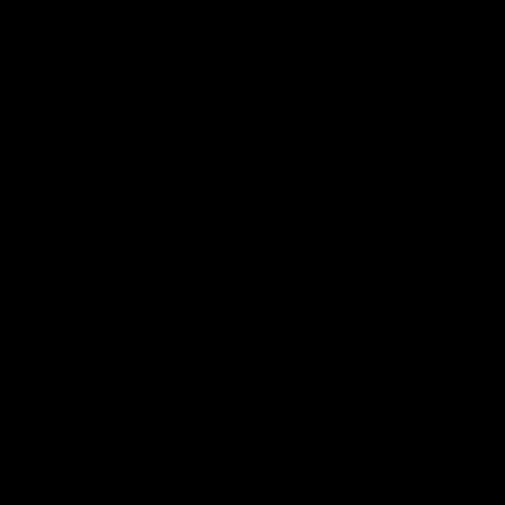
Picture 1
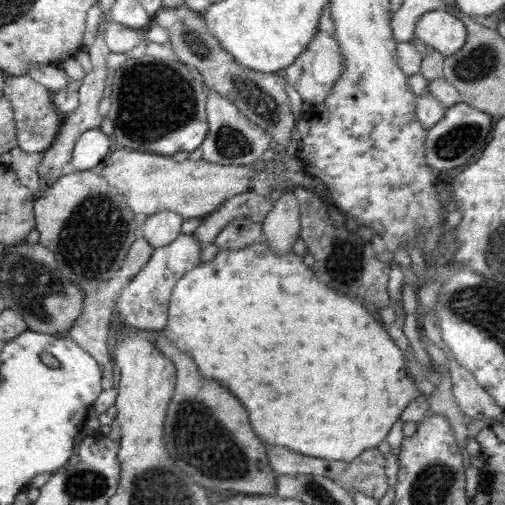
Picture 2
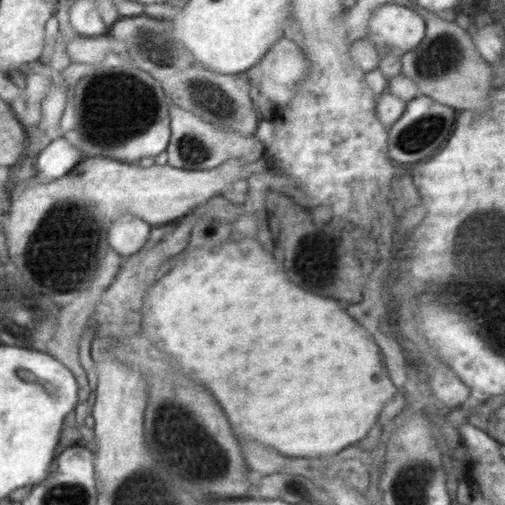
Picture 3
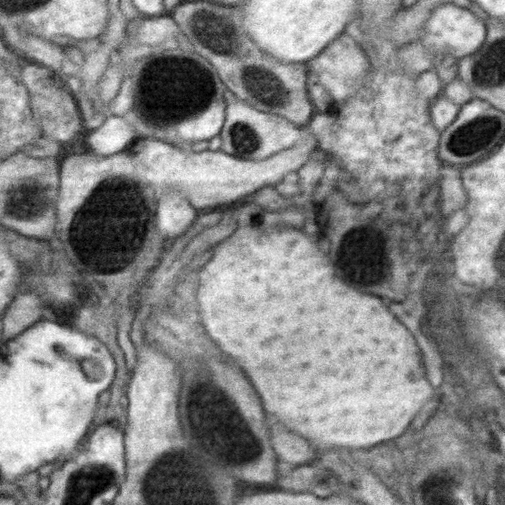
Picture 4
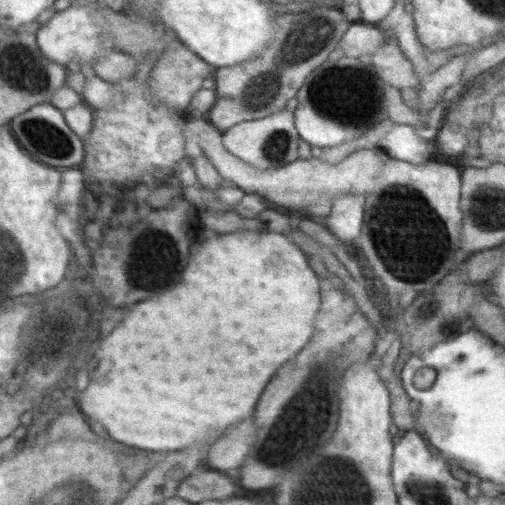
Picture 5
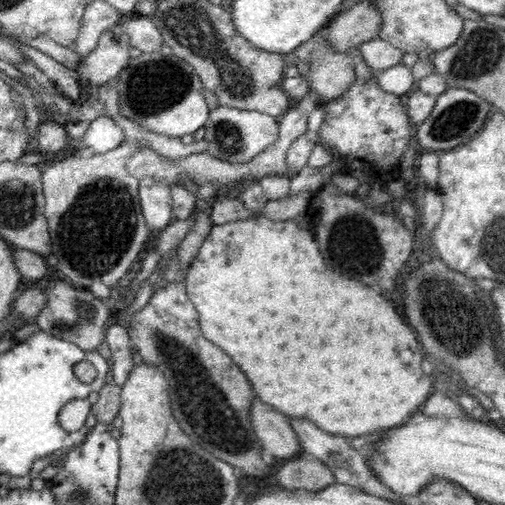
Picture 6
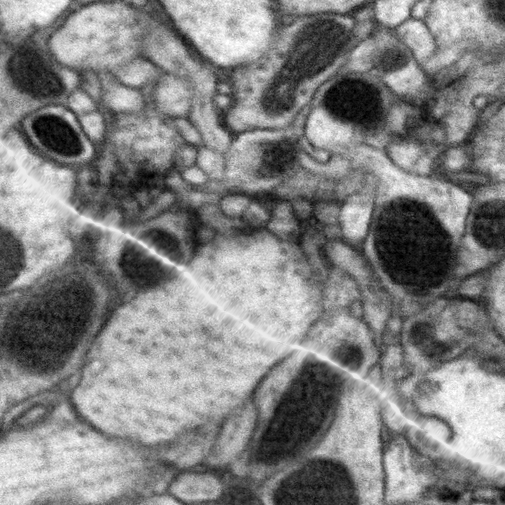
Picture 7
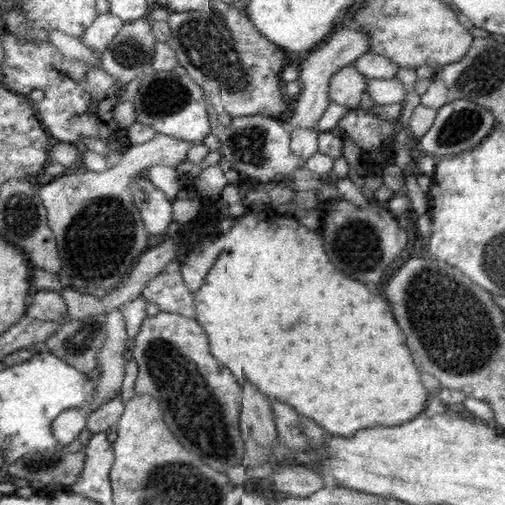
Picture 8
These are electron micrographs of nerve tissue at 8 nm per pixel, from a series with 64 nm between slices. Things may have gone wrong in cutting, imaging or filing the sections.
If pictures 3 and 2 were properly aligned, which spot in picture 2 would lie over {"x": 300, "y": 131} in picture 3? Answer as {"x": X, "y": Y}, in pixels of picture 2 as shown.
{"x": 337, "y": 132}

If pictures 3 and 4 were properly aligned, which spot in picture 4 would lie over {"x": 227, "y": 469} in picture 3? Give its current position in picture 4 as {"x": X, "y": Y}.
{"x": 258, "y": 458}

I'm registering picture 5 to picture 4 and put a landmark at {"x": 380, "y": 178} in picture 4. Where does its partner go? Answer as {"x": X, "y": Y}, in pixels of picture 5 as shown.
{"x": 140, "y": 183}

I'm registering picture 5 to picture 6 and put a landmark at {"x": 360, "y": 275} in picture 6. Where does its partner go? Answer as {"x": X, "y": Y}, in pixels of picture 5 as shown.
{"x": 145, "y": 289}

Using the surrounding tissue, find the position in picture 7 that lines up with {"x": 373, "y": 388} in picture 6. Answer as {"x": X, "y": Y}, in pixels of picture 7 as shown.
{"x": 129, "y": 399}

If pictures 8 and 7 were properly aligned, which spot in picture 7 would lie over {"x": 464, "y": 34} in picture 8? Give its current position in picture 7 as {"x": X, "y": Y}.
{"x": 55, "y": 41}

